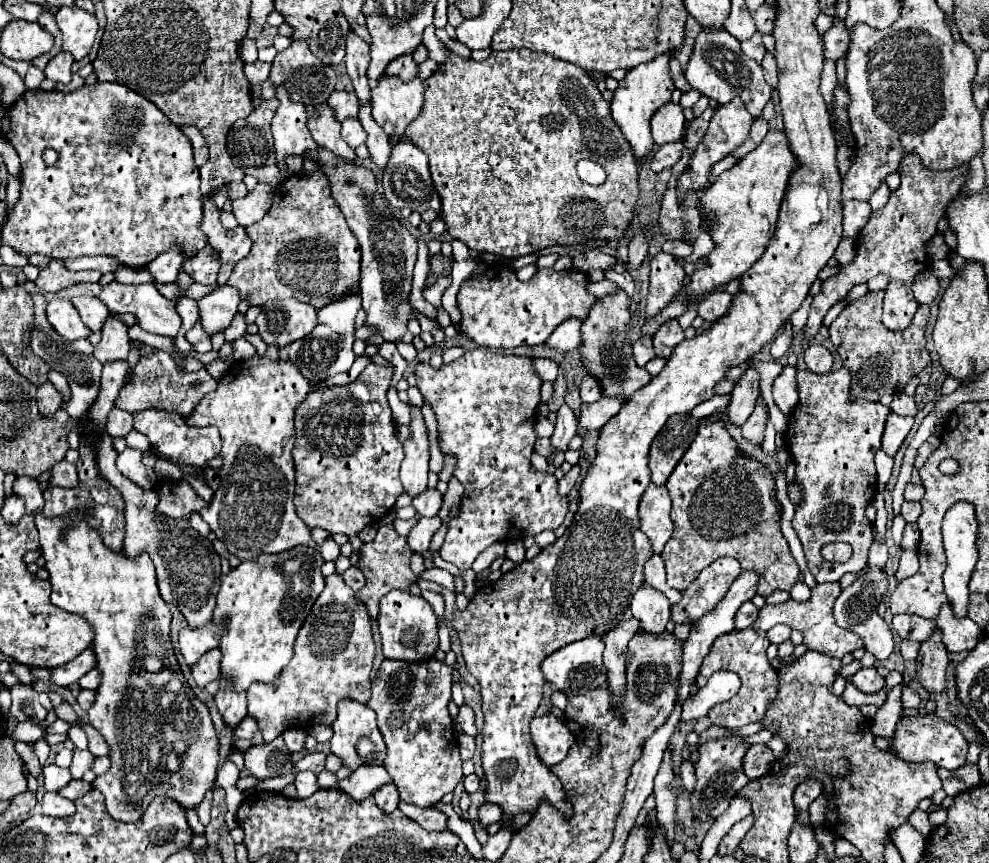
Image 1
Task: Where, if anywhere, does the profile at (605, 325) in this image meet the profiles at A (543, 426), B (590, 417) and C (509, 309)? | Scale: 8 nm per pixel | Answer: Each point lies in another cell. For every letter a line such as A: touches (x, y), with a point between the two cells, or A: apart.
A: apart
B: touches (615, 397)
C: touches (590, 310)

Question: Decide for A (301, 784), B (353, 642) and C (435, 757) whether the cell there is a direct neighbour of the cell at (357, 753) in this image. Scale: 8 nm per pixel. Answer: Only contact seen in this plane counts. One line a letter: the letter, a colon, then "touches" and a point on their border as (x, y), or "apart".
A: apart
B: touches (342, 700)
C: touches (379, 731)

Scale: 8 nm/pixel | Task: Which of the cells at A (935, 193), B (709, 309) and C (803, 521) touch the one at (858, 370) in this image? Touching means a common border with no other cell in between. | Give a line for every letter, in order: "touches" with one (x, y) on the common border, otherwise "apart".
A: touches (888, 328)
B: apart
C: touches (849, 389)

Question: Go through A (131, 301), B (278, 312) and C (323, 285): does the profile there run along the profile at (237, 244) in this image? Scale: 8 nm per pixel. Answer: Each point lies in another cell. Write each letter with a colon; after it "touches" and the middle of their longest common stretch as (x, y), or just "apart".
A: apart
B: apart
C: touches (249, 249)

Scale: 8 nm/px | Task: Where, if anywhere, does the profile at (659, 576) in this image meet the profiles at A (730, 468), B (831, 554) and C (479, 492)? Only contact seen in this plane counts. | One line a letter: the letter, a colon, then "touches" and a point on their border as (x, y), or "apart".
A: touches (665, 575)
B: apart
C: apart

